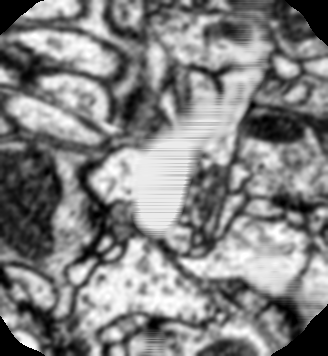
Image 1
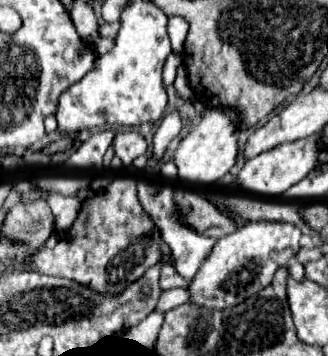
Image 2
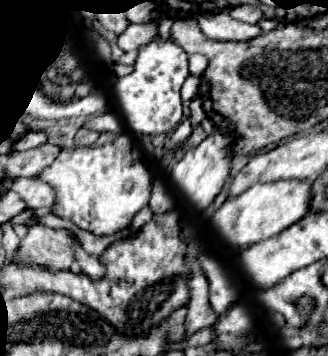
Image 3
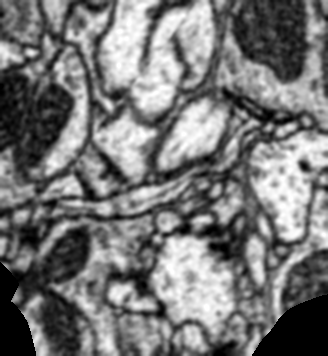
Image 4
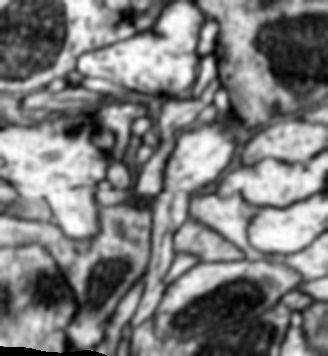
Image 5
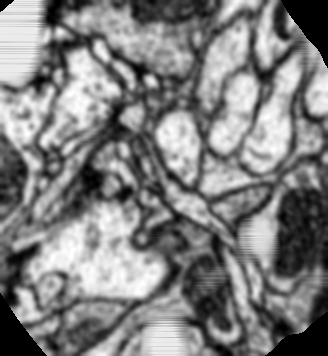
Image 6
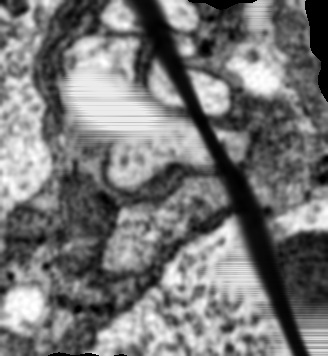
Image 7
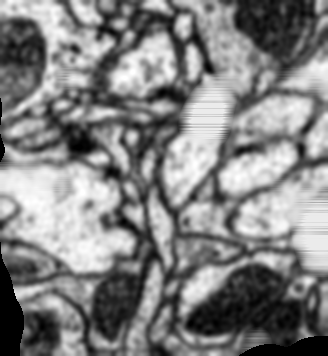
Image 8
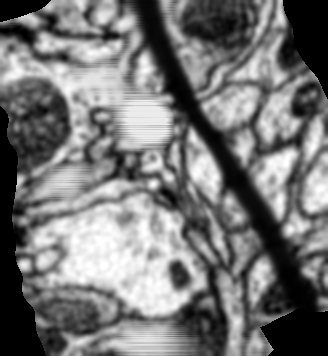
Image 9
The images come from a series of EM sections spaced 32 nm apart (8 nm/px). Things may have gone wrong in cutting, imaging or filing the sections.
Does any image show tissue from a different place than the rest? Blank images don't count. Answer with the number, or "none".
7

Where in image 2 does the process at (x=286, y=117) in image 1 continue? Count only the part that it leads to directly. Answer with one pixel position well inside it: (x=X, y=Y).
(x=113, y=243)

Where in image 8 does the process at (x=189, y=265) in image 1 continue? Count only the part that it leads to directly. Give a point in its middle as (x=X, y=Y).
(x=70, y=212)

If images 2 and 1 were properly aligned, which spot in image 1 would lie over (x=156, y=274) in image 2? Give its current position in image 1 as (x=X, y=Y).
(x=275, y=97)

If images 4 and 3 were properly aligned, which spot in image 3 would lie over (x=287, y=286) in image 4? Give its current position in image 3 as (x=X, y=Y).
(x=83, y=97)

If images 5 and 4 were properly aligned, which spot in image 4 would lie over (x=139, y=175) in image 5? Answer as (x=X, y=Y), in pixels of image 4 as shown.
(x=167, y=203)

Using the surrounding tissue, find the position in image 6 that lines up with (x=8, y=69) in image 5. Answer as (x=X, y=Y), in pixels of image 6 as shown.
(x=1, y=206)

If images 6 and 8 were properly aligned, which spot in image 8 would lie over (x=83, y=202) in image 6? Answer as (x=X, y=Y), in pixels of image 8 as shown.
(x=69, y=152)

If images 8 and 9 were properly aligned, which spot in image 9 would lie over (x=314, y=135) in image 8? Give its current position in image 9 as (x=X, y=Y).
(x=268, y=116)

